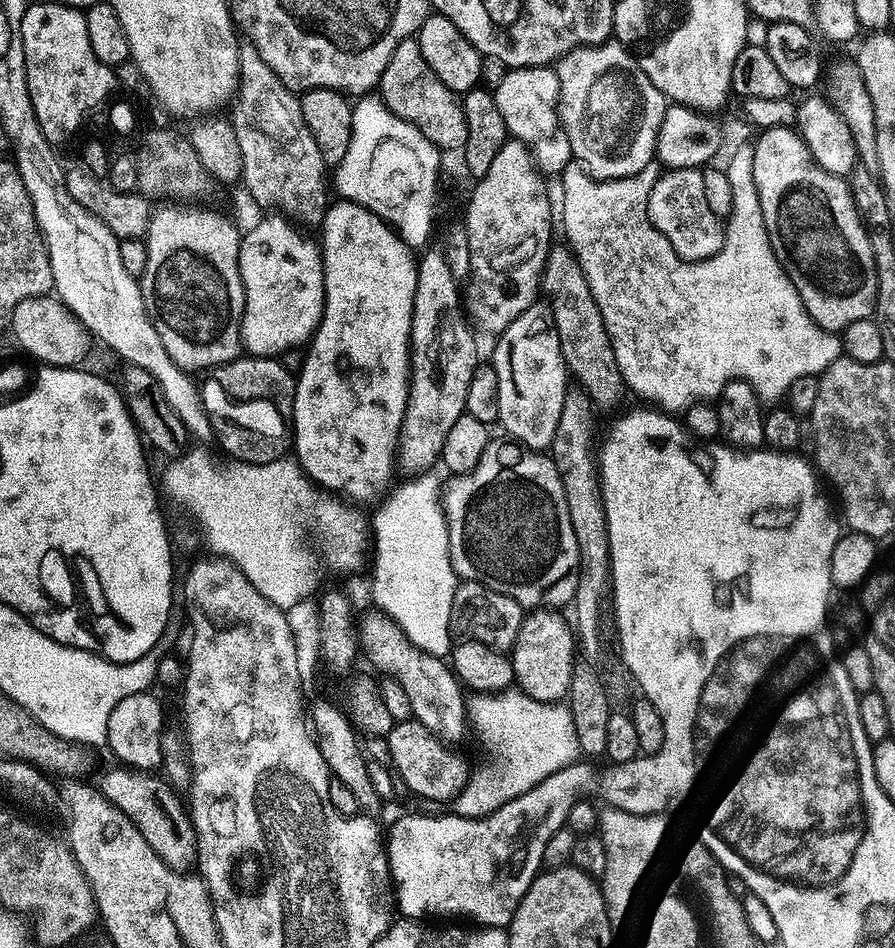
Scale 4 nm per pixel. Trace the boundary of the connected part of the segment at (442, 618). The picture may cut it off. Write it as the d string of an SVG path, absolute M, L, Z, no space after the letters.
M432 474L405 479L370 516L374 537L372 600L418 650L431 656L447 657L454 637L448 633L452 620L452 603L458 577L448 558L448 531L441 506L442 490Z

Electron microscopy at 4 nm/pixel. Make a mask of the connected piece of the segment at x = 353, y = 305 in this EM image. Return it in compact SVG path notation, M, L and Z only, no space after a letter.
M340 198L337 201L337 204L336 201L329 203L322 225L322 320L325 325L329 324L328 329L323 329L323 339L332 344L332 352L344 352L344 348L356 348L356 344L360 344L360 348L368 348L368 344L372 344L372 348L379 349L381 362L396 368L307 368L302 364L295 377L296 393L292 395L290 432L294 437L295 459L313 484L334 494L353 496L348 497L353 501L368 500L388 480L388 468L391 469L394 462L394 441L407 400L408 335L412 329L412 299L418 260L413 249L404 243L392 225L385 224L382 218L352 200Z

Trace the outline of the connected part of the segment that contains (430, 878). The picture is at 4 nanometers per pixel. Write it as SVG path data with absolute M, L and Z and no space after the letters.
M540 778L531 786L525 787L524 793L515 796L513 800L507 800L502 806L492 809L486 816L400 816L392 824L392 829L386 832L386 847L388 850L388 868L392 871L392 887L394 889L394 904L399 915L404 918L432 918L428 916L465 916L465 921L475 922L480 926L490 928L505 927L511 919L511 913L515 908L515 902L523 895L525 889L532 884L532 879L538 875L542 868L542 862L530 862L530 846L540 830L540 826L548 820L550 812L546 810L548 804L542 800L544 779Z

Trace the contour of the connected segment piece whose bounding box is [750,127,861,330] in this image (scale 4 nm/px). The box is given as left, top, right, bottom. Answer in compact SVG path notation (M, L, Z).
M791 127L765 128L759 135L750 148L750 184L760 203L759 221L810 318L819 328L843 329L858 316L855 296L860 288L861 269L844 241L837 217L832 217L820 193L820 184L829 183L830 177L814 163L799 131Z

